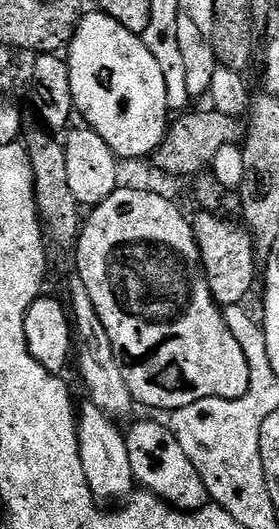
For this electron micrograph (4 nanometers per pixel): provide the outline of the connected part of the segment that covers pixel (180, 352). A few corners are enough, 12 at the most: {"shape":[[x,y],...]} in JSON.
{"shape":[[115,189],[78,280],[137,406],[238,399],[250,363],[177,202]]}

